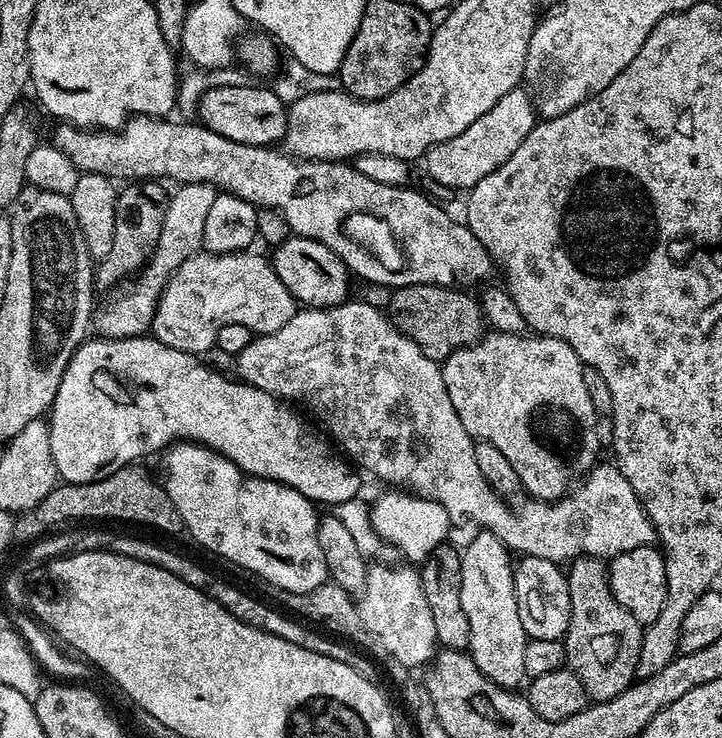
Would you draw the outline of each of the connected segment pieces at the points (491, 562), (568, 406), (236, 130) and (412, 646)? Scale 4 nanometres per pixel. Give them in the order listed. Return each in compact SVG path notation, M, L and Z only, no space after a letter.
M483 530L477 531L475 534L477 536L468 545L463 545L460 557L462 562L460 601L462 602L462 610L466 610L466 622L470 622L470 642L467 651L483 676L502 688L512 690L517 687L515 684L520 679L522 679L521 681L525 679L524 659L529 641L526 630L522 628L522 621L518 614L518 602L515 600L514 578L512 576L514 560L510 555L510 549L497 536Z
M495 330L470 346L454 350L442 362L450 402L454 402L454 410L473 441L485 440L490 446L498 446L506 462L514 466L521 489L528 491L529 497L549 502L568 495L573 485L596 467L596 455L602 452L596 429L598 417L586 390L584 370L578 354L558 338Z
M250 83L246 86L212 88L201 93L198 102L199 123L214 130L214 134L222 134L222 138L230 138L230 142L242 142L262 148L283 141L286 134L288 109L282 98L278 98L278 95L272 92L271 87L256 88Z
M373 563L366 574L365 586L358 593L358 607L362 626L366 626L373 641L380 643L398 663L416 668L435 657L438 645L430 605L426 603L426 594L422 594L420 573L415 567L404 567L408 568Z

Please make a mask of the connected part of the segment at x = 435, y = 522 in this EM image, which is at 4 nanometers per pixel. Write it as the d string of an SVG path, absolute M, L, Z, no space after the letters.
M388 490L375 501L371 501L372 530L386 543L393 544L408 562L423 562L439 544L445 543L448 537L448 512L438 502L418 496L408 490Z

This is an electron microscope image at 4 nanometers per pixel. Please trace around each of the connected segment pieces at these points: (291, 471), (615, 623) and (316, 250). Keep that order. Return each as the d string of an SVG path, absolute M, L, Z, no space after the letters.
M151 334L124 340L85 339L78 349L78 362L66 366L62 398L53 402L46 420L57 477L66 484L94 482L119 468L140 462L151 452L159 453L177 442L191 442L213 448L248 476L273 480L298 490L317 506L335 506L361 495L361 473L343 455L337 454L319 431L316 433L304 424L295 407L266 390L226 377L223 371L209 367L199 355L174 350L174 346L158 342Z
M581 556L567 565L569 584L569 626L562 643L567 667L580 679L593 701L609 700L622 694L637 679L636 667L644 628L614 598L603 559Z
M289 235L281 244L275 245L270 252L270 263L274 274L282 278L282 286L290 290L290 294L301 305L309 308L333 308L349 299L348 267L330 250L330 246L322 246L322 242L311 240L305 236Z

